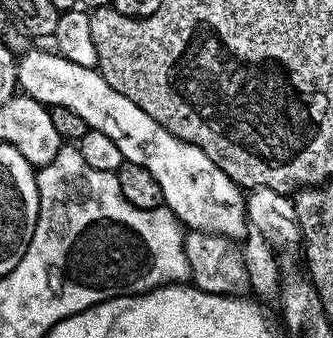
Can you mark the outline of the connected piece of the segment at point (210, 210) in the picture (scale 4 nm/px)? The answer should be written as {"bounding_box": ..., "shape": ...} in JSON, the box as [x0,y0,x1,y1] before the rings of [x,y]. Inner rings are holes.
{"bounding_box":[17,48,246,240],"shape":[[[29,48],[20,55],[17,62],[17,85],[36,102],[42,102],[50,108],[62,106],[63,109],[78,114],[86,122],[84,125],[88,129],[101,130],[107,136],[111,136],[125,162],[139,164],[147,168],[151,176],[155,176],[164,205],[173,211],[178,222],[206,234],[224,234],[226,238],[234,240],[246,237],[246,199],[243,197],[242,187],[230,180],[194,142],[184,142],[181,138],[176,138],[170,130],[160,126],[150,114],[143,112],[139,104],[123,96],[123,92],[115,92],[115,88],[111,88],[111,84],[107,84],[107,80],[101,75],[100,69],[83,68],[56,52],[48,54],[45,50]]]}

